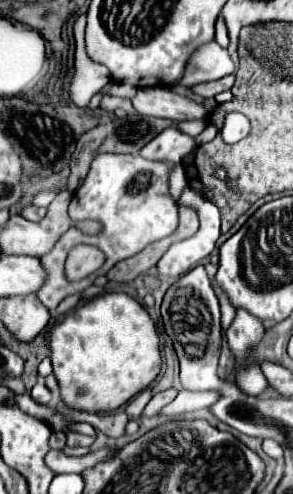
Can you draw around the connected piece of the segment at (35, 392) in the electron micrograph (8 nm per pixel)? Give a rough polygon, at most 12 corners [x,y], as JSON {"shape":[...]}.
{"shape":[[41,381],[31,389],[31,397],[41,405],[51,403],[51,393]]}

